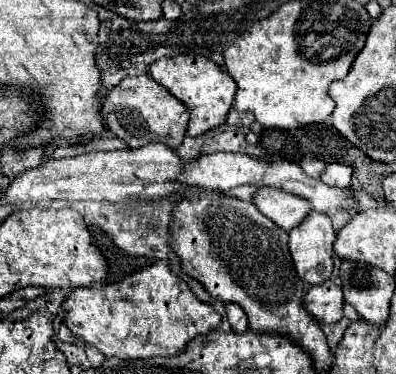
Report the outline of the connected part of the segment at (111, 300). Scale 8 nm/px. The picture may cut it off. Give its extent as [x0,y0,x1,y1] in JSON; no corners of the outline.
[61,260,221,358]

